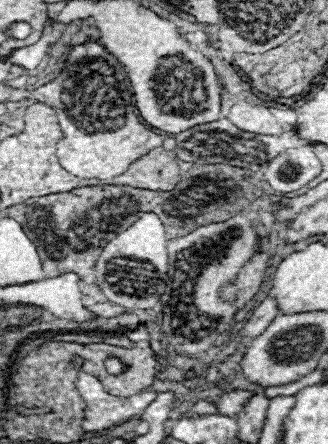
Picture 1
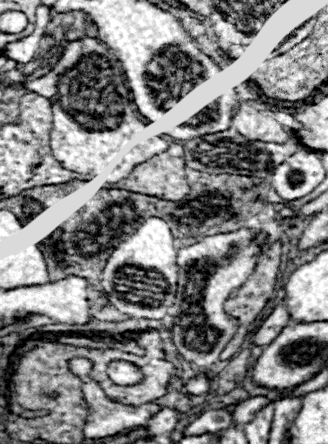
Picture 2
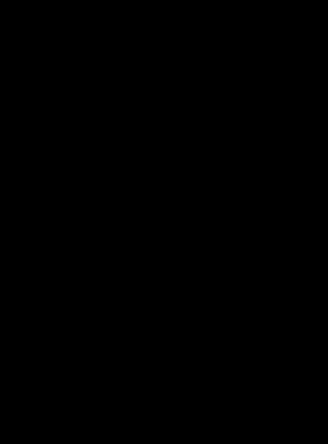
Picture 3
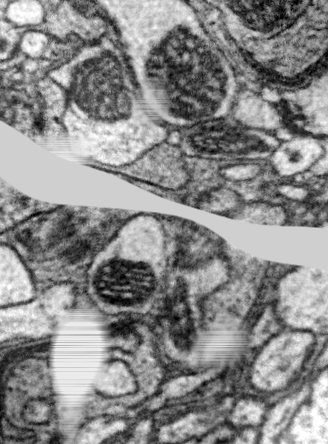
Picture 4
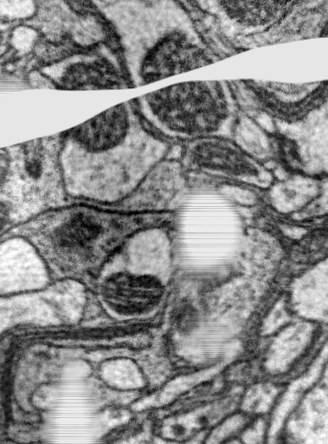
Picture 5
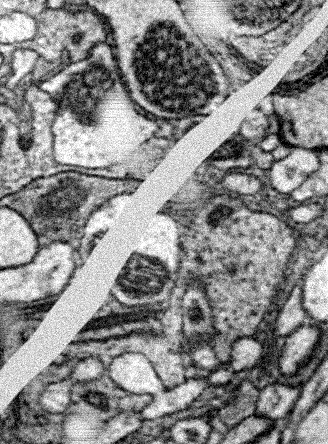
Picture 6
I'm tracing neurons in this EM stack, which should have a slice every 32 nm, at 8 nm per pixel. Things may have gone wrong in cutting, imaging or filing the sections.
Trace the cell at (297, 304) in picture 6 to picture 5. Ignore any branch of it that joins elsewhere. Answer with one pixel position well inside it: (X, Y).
(279, 316)

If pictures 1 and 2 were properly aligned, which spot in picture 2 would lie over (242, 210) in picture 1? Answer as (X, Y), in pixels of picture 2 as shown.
(250, 220)

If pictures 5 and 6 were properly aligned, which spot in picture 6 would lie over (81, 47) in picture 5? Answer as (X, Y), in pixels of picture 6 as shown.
(77, 53)

